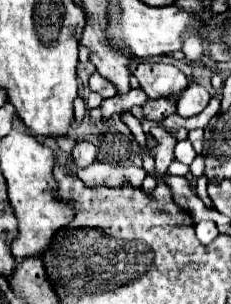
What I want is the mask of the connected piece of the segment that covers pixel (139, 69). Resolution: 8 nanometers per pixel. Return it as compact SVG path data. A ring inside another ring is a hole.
M132 61L134 65L134 75L140 81L140 87L146 91L150 99L158 97L168 97L170 93L178 95L188 87L186 75L166 63L142 63L142 61Z

